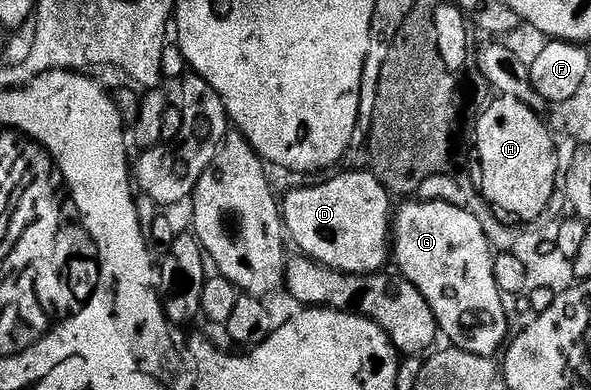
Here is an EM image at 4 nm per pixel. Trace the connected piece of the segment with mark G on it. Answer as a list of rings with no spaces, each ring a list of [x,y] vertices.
[[[421,201],[403,203],[406,204],[399,211],[397,208],[392,219],[392,259],[393,262],[398,262],[397,270],[402,278],[416,285],[416,289],[420,289],[424,301],[428,301],[436,317],[439,332],[445,338],[447,335],[457,350],[467,351],[473,355],[497,356],[497,351],[499,350],[499,354],[503,350],[511,334],[510,323],[506,320],[507,300],[498,287],[494,272],[496,255],[480,221],[465,207]]]

